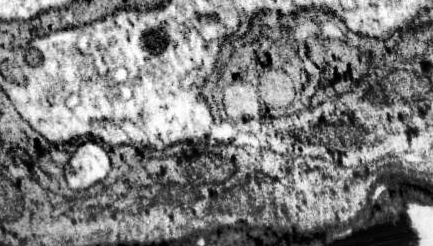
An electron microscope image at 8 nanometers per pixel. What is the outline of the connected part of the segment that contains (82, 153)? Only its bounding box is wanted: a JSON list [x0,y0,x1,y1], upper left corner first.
[68,142,110,190]

